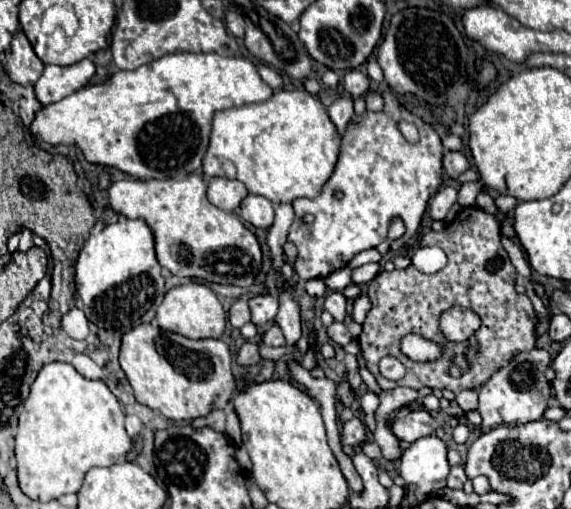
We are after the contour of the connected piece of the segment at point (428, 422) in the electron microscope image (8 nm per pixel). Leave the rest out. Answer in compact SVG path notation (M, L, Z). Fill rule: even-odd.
M423 408L409 412L403 418L397 418L391 426L391 432L399 438L399 440L407 440L407 442L415 442L423 436L431 436L435 434L437 428L437 420Z

